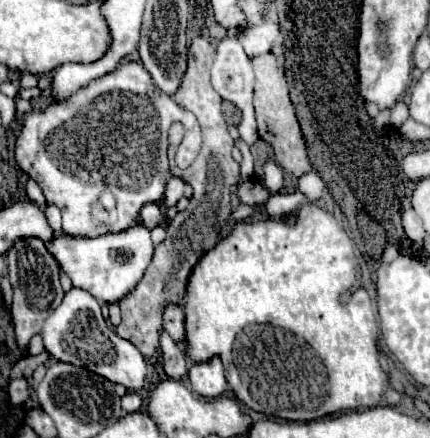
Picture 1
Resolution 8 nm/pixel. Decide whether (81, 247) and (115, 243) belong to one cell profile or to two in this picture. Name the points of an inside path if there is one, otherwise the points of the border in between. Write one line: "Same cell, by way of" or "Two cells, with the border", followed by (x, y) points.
Same cell, by way of (98, 246)

